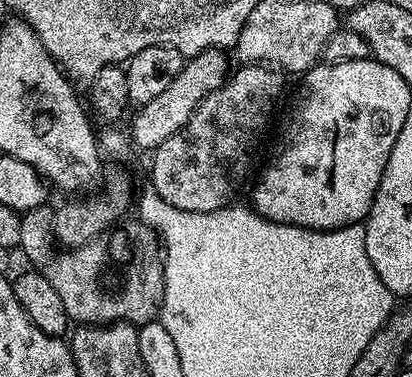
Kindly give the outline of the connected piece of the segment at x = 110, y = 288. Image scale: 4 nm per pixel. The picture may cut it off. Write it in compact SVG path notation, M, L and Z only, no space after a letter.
M49 204L36 207L32 211L22 214L20 223L20 249L26 252L31 266L37 267L52 283L52 287L64 302L64 311L68 311L71 322L78 325L110 325L113 321L127 321L130 325L141 327L148 321L159 316L164 295L164 277L162 275L162 253L160 252L160 238L150 226L141 219L134 219L131 225L123 229L111 228L93 237L75 249L56 250L54 239L54 213Z

